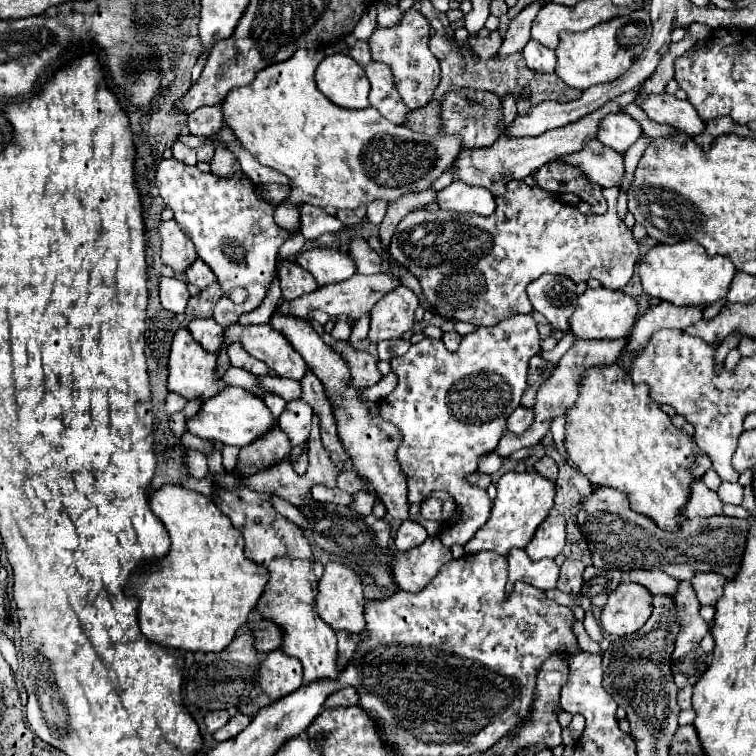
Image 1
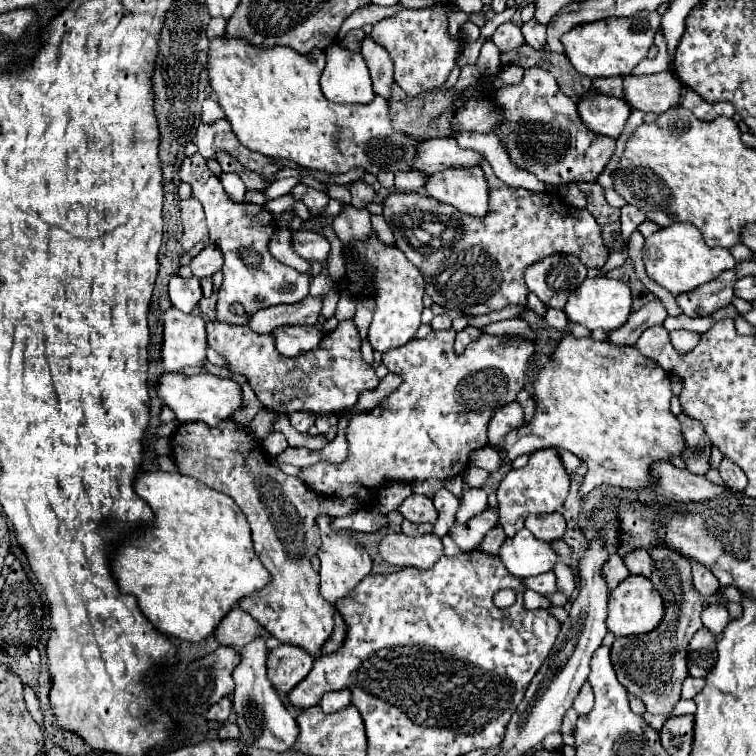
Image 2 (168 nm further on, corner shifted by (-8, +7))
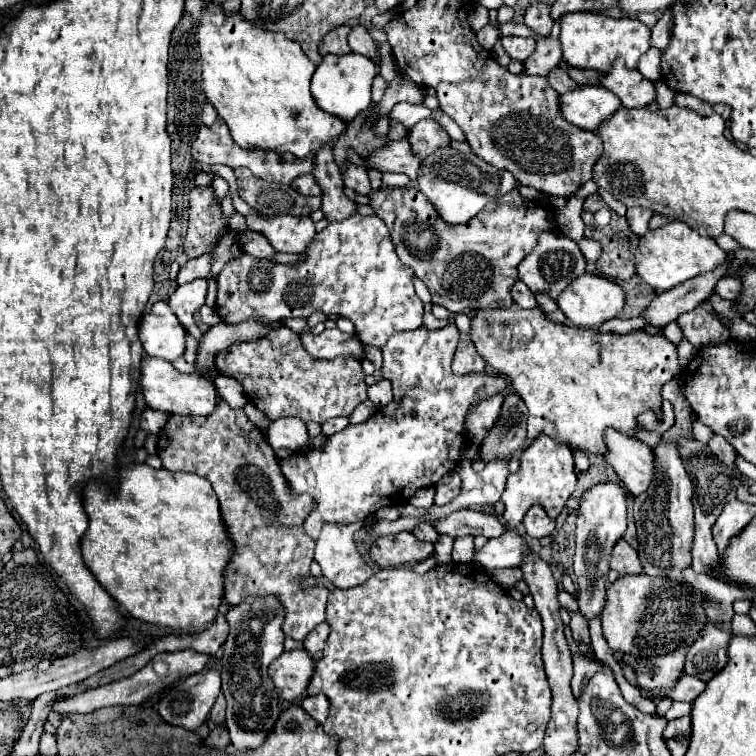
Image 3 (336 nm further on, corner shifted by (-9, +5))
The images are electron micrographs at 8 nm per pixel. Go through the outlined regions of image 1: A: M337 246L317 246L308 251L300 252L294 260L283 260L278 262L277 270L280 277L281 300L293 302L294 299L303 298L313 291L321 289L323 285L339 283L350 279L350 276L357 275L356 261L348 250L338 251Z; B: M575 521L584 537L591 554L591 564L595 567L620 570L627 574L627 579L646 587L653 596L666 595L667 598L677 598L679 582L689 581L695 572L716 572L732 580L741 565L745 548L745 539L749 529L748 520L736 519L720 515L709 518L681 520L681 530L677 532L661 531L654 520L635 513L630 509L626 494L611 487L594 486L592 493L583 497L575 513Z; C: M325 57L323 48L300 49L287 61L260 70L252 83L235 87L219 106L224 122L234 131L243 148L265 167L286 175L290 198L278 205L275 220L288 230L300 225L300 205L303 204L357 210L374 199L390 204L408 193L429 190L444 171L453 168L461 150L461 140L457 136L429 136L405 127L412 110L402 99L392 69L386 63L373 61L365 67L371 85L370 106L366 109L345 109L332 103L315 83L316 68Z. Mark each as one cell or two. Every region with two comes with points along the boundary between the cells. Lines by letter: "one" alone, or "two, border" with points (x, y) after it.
A: two, border (293, 260), (307, 270), (321, 285)
B: two, border (627, 574), (635, 568), (659, 568), (678, 582)
C: two, border (370, 106), (373, 106), (391, 122), (404, 125)

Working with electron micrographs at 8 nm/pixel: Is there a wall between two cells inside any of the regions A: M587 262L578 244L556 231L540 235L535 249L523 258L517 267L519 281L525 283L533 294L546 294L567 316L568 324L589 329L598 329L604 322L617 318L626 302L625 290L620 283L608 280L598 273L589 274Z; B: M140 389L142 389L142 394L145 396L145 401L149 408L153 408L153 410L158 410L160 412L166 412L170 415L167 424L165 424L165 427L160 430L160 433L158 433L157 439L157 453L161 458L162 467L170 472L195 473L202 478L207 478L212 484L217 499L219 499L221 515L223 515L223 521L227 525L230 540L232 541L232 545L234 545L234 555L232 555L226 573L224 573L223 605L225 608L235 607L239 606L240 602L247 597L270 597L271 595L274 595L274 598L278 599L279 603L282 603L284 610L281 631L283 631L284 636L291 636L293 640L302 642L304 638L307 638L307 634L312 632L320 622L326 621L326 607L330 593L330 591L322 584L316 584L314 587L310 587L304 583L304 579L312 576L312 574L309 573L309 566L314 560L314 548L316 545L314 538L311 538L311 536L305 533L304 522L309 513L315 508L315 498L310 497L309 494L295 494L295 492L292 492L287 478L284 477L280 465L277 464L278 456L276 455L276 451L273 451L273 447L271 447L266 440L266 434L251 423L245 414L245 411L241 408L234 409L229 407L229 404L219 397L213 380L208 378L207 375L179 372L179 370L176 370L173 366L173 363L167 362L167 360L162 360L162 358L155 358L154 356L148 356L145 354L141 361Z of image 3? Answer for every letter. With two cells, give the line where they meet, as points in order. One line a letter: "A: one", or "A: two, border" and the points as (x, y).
A: two, border (586, 273), (578, 275), (556, 299)
B: two, border (221, 399), (213, 412), (206, 416), (184, 416), (179, 413), (170, 415)

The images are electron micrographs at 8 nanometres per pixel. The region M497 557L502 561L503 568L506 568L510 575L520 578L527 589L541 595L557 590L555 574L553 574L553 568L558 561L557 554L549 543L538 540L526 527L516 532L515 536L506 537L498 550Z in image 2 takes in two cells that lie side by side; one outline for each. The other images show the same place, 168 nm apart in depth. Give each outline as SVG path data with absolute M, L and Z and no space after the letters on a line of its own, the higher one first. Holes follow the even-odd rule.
M526 527L516 532L515 536L506 537L497 557L510 575L520 579L553 571L558 561L550 544L538 540Z
M553 571L539 574L539 576L532 576L521 579L527 589L534 590L541 595L545 593L554 592L557 590L555 574Z

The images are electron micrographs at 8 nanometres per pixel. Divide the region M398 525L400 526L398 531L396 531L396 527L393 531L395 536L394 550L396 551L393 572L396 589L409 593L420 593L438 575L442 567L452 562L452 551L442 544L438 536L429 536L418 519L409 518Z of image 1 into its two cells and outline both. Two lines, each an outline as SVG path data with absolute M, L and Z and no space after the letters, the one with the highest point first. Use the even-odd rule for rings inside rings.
M409 518L398 523L398 525L400 526L398 531L396 531L396 527L393 531L395 536L394 550L397 552L410 551L429 536L418 519Z
M428 536L420 545L406 552L397 552L394 565L396 589L420 593L442 567L452 562L452 551L438 536Z

